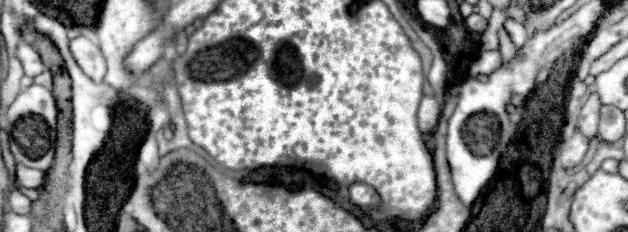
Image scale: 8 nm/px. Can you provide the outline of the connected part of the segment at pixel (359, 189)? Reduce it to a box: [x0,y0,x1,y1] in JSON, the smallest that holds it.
[349,184,379,206]

